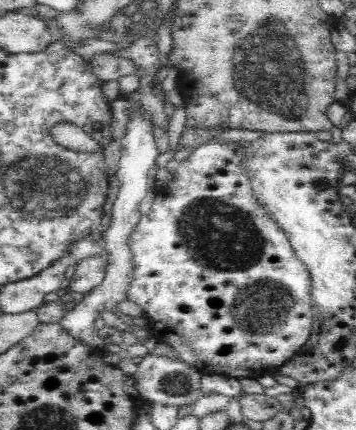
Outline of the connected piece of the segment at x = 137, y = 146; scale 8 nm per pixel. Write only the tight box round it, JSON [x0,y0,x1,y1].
[60,117,159,351]

